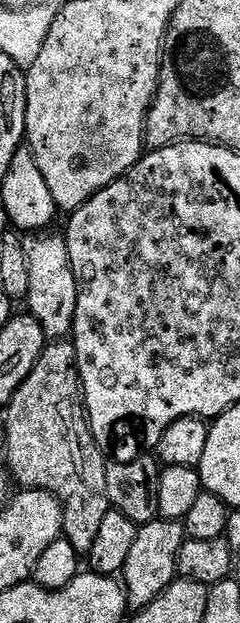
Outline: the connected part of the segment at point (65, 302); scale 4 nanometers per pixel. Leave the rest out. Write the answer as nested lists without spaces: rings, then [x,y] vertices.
[[[28,234],[22,238],[30,268],[30,290],[25,303],[28,312],[38,319],[48,340],[62,340],[73,330],[78,305],[78,285],[70,265],[69,249],[62,234]]]

